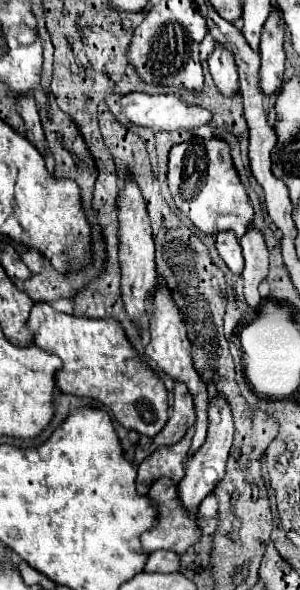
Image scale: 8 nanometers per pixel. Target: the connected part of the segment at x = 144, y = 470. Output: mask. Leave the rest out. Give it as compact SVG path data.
M194 428L186 432L186 436L176 442L174 446L162 446L154 454L150 454L140 466L138 466L138 478L136 478L136 490L140 496L146 496L152 482L158 478L170 478L174 484L178 484L184 476L184 458L190 448L190 440L194 436Z

